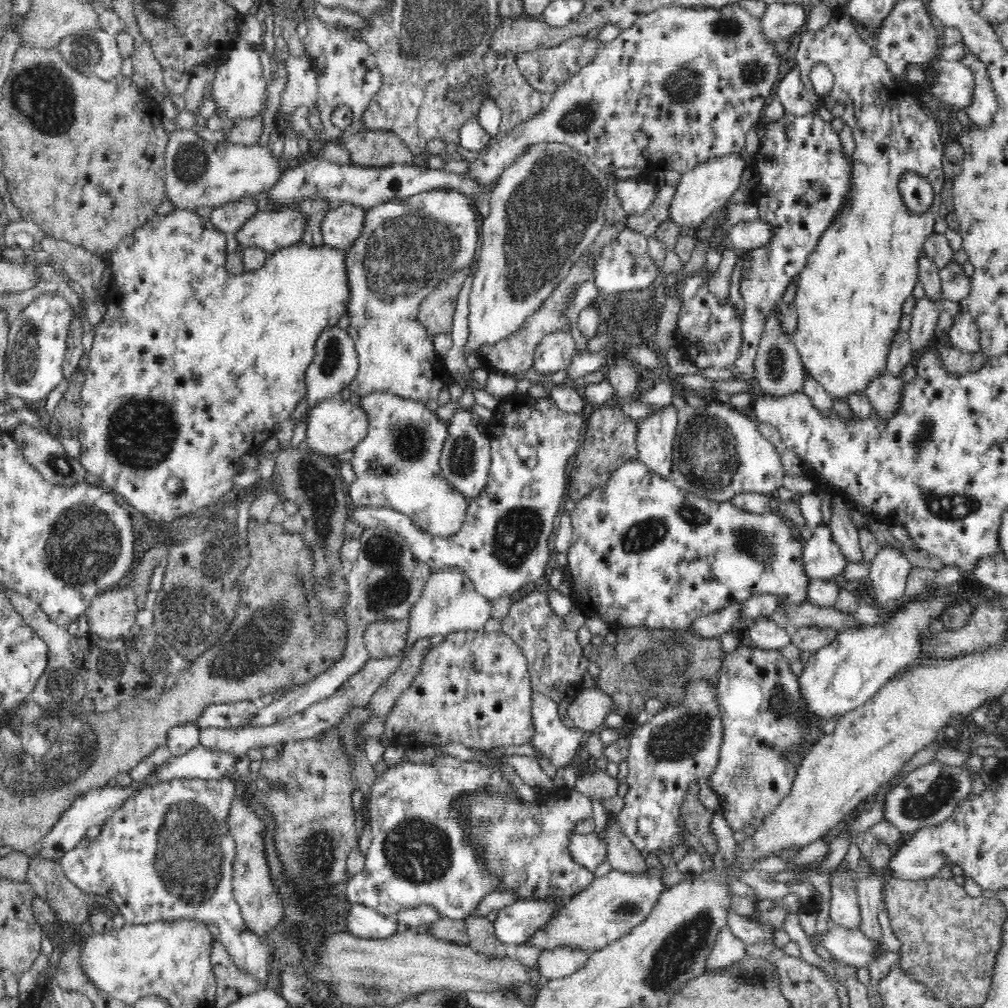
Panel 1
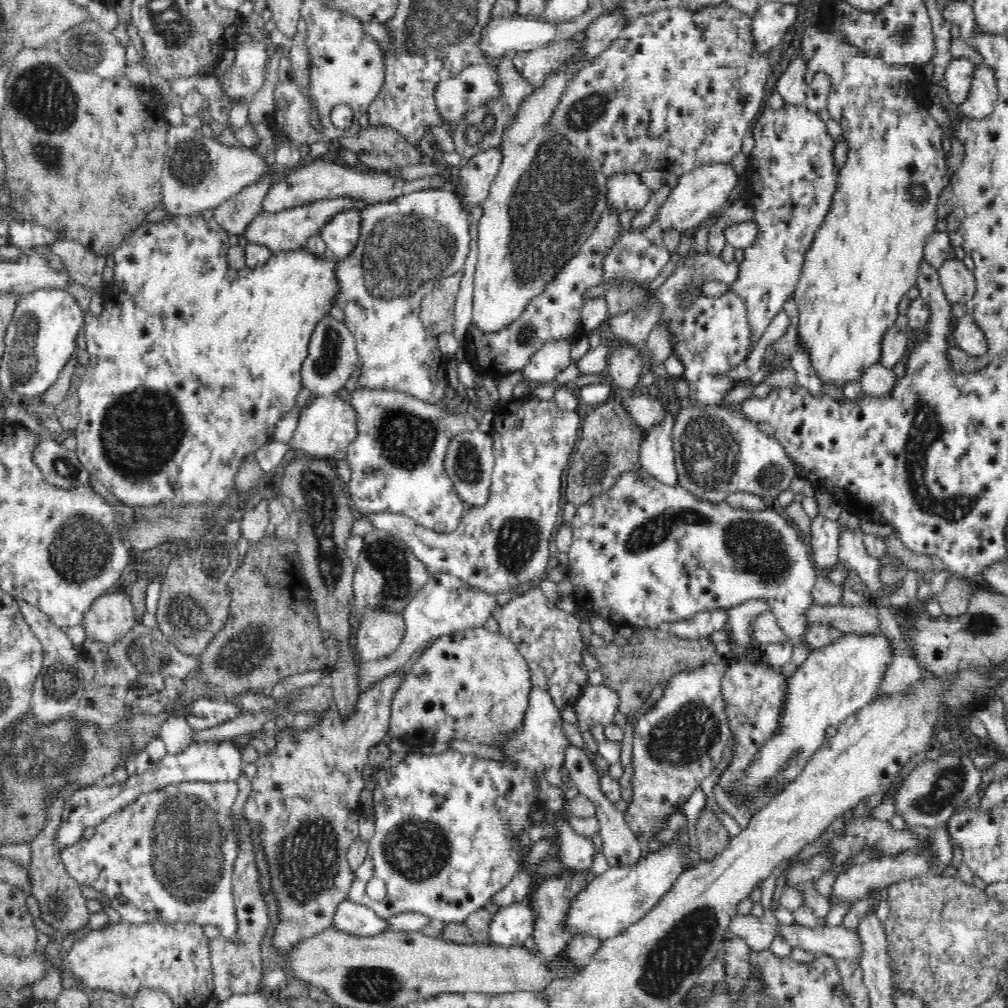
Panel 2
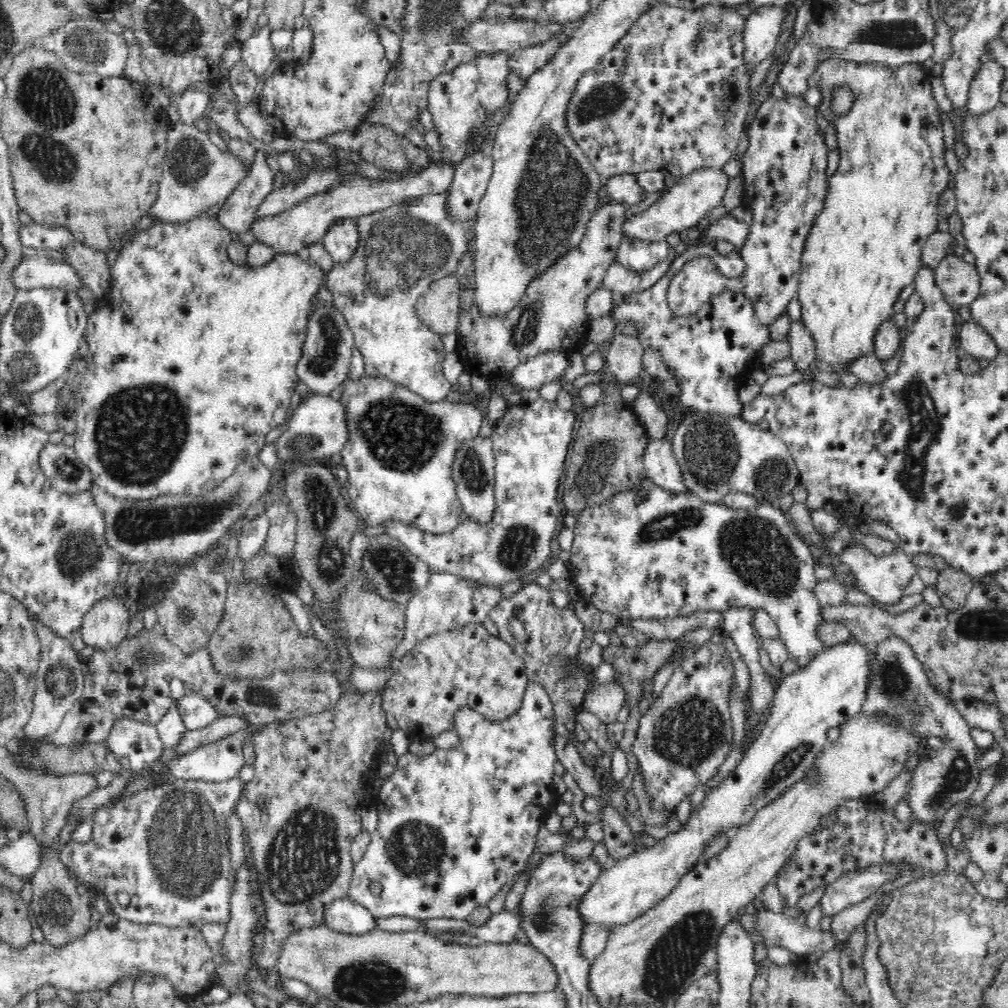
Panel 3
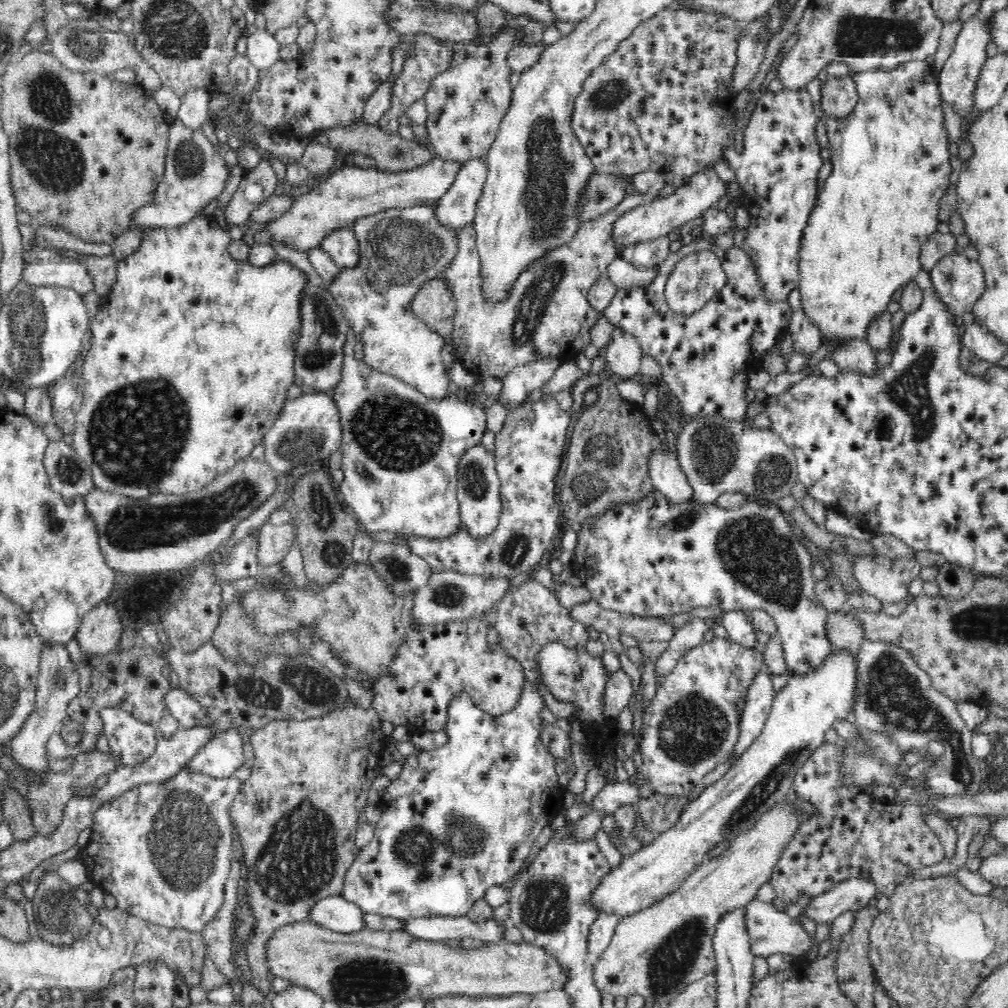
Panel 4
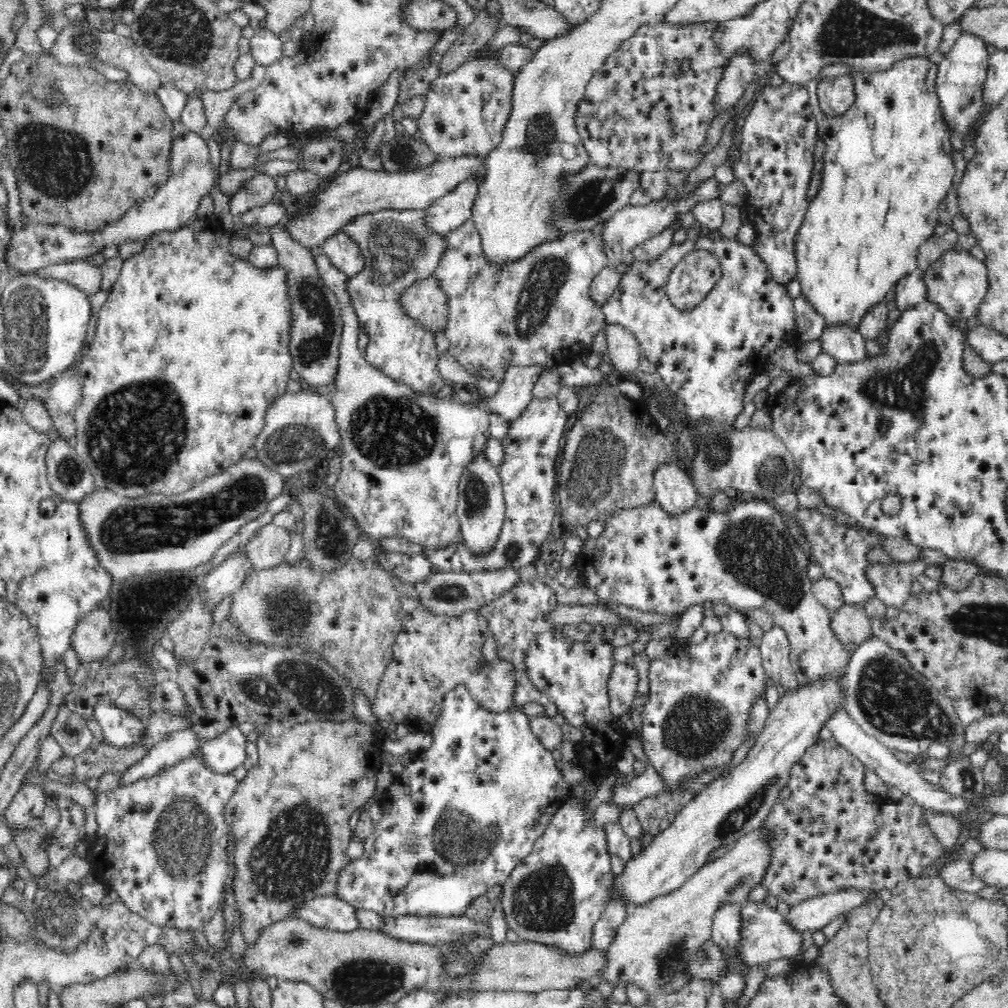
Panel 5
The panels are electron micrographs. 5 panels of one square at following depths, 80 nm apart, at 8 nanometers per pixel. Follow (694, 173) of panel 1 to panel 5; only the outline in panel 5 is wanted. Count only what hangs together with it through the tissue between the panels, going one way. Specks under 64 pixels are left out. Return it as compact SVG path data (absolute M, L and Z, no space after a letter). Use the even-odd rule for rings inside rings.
M715 177L708 178L692 190L688 196L678 200L667 199L662 202L647 200L645 204L634 206L632 204L621 208L603 223L601 228L601 249L610 264L628 264L634 258L633 250L640 243L657 235L668 225L677 225L680 216L691 212L691 206L700 199L718 199L725 185Z

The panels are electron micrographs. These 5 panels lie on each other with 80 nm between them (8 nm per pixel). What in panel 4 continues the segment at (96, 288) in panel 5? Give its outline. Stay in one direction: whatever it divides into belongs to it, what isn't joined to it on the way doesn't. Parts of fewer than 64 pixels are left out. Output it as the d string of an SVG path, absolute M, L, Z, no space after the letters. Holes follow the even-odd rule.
M74 258L28 263L22 272L22 279L32 285L72 287L81 295L94 290L94 279L90 276L90 271L85 264Z

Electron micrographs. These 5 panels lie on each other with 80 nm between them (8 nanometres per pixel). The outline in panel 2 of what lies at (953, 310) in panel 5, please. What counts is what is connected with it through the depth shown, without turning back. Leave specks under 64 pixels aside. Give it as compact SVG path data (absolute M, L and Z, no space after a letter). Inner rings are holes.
M948 258L937 269L946 298L954 305L965 304L974 298L976 292L976 277L972 270L962 260Z

